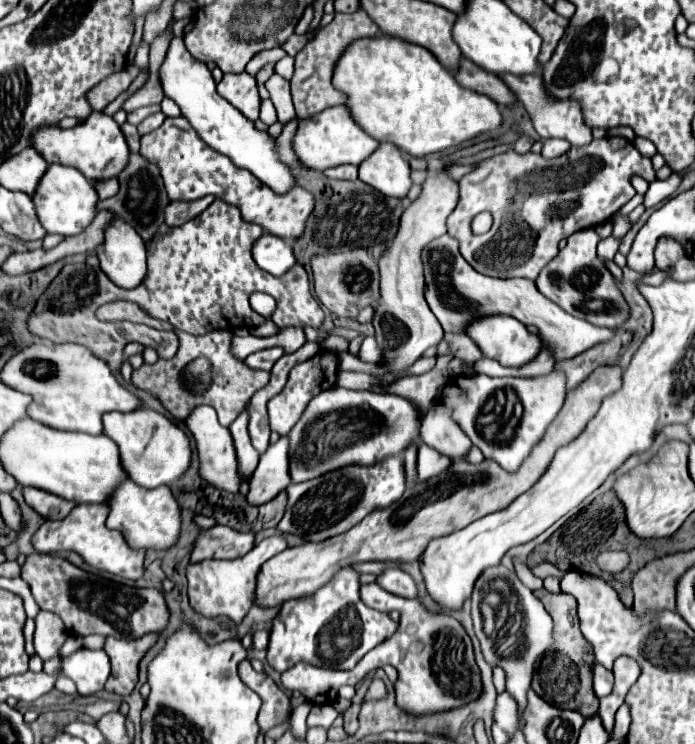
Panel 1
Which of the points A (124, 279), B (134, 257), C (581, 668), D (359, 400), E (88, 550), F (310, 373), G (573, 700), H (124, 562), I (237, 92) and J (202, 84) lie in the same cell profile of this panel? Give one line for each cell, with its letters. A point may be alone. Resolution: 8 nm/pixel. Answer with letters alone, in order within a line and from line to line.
A B
C G
D
E H
F
I
J

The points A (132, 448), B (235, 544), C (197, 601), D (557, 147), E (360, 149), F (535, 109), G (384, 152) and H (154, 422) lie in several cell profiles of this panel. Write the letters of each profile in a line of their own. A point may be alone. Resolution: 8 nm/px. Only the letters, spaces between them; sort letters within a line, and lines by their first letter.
A H
B
C
D
E
F
G

